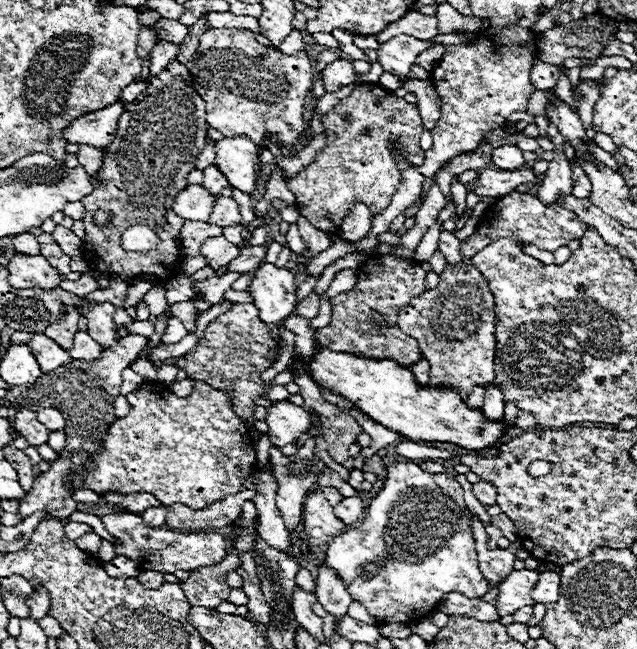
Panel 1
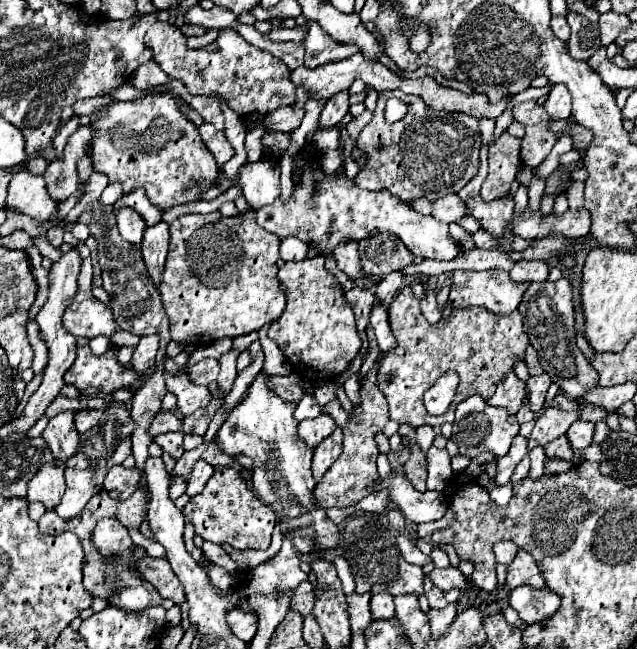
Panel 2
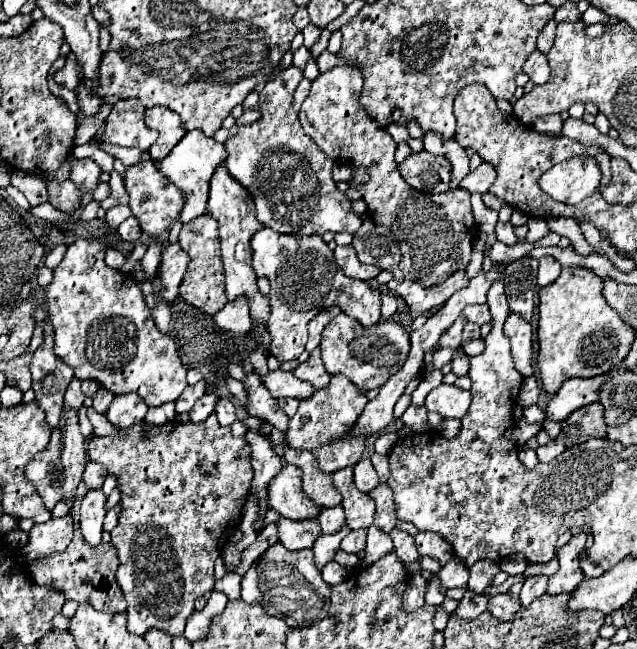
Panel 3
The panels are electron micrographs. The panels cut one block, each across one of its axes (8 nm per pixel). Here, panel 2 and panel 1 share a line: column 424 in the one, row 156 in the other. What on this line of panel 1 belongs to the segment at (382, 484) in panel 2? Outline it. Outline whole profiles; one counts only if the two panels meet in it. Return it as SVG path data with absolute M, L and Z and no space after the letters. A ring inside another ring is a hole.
M500 146L492 152L492 164L500 170L522 170L526 166L522 158L522 150L516 146Z

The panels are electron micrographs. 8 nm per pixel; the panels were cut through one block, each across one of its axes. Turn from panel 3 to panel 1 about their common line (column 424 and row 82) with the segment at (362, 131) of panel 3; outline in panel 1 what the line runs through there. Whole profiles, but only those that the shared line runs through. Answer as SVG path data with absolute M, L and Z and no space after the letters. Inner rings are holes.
M210 28L202 34L198 56L188 62L188 70L196 92L206 102L206 122L226 138L244 134L256 146L262 144L266 148L270 146L272 134L278 134L280 146L294 146L302 140L304 100L310 94L314 80L314 68L306 52L286 56L278 50L264 48L264 56L254 56L254 38L250 38L244 56L238 56L238 52L234 52L234 30L226 28L214 32Z

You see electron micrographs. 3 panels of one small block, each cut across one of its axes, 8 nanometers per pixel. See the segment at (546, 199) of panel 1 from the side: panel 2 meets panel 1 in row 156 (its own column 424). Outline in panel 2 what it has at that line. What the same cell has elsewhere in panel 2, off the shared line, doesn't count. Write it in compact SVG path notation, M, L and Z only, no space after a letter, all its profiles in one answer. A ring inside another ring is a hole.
M398 536L396 538L398 540L398 548L400 548L400 552L402 552L402 556L410 562L410 564L418 564L418 566L426 566L426 564L430 564L432 560L430 560L430 556L426 556L426 554L422 554L420 550L418 550L418 546L414 544L414 542L410 542L406 536Z

